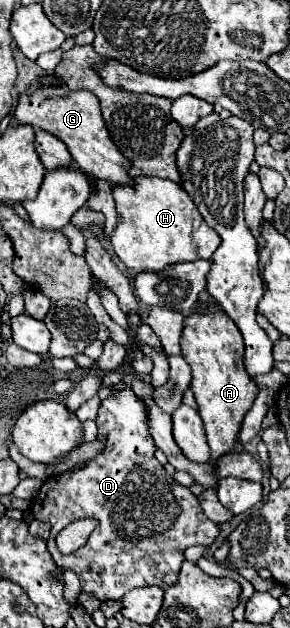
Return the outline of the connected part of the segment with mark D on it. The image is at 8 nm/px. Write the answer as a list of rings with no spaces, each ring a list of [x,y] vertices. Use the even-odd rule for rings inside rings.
[[[129,385],[101,401],[95,421],[99,427],[99,437],[105,437],[103,451],[97,453],[93,459],[85,461],[83,467],[77,471],[65,471],[61,475],[47,477],[39,495],[31,503],[31,515],[37,521],[51,523],[51,537],[47,539],[47,547],[55,563],[59,567],[71,567],[81,579],[81,589],[85,593],[93,593],[99,601],[121,599],[125,591],[133,587],[155,585],[159,589],[169,589],[177,583],[177,573],[183,563],[183,551],[189,545],[209,547],[219,535],[219,527],[205,517],[197,497],[187,487],[179,485],[173,477],[169,477],[165,473],[165,467],[155,459],[157,447],[149,433],[147,405],[143,397],[139,397]],[[83,517],[95,517],[99,525],[79,551],[71,555],[61,555],[55,545],[55,535],[69,523]]]

